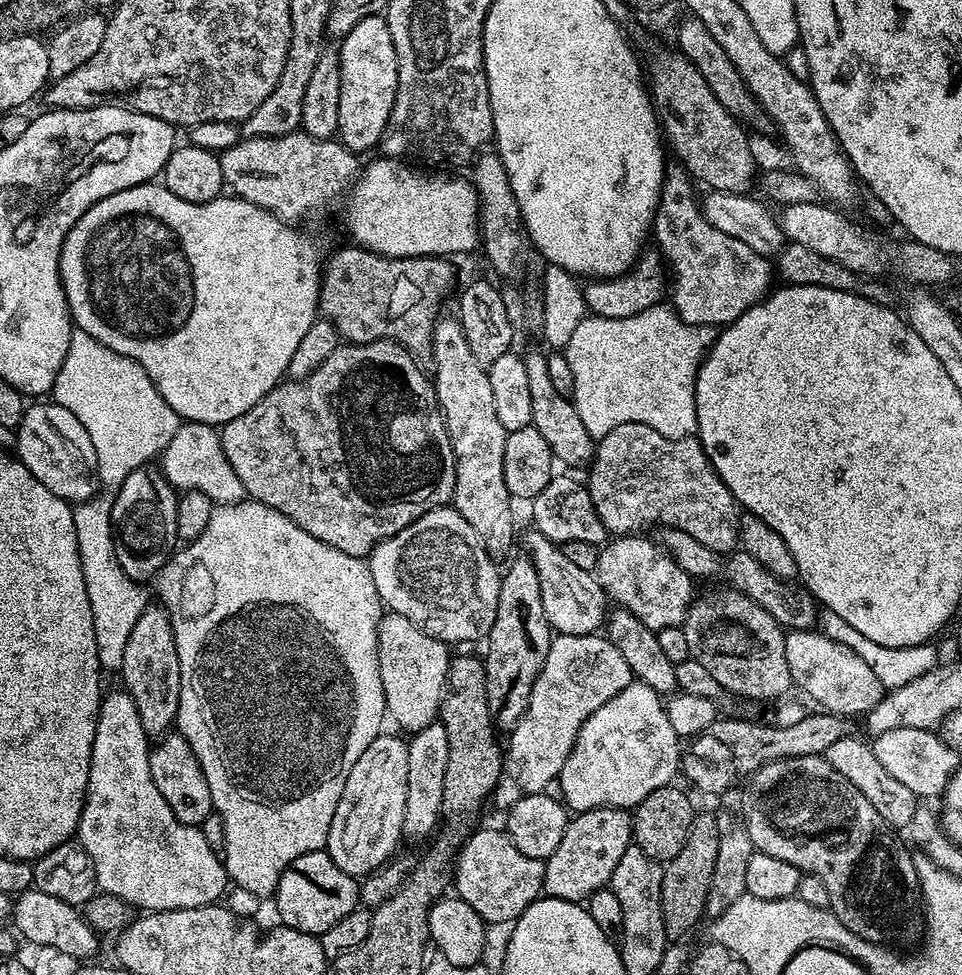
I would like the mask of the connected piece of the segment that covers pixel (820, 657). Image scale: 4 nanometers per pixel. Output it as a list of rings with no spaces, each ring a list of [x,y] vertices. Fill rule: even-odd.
[[[817,629],[790,630],[784,641],[786,664],[793,685],[812,698],[823,711],[845,718],[856,718],[858,714],[864,716],[886,695],[886,686],[850,646],[834,641]]]

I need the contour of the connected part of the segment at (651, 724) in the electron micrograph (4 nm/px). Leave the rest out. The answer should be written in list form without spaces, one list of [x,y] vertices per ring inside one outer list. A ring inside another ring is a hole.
[[[633,682],[586,718],[560,771],[559,795],[573,813],[603,807],[632,810],[646,794],[675,781],[681,755],[682,740],[670,726],[662,696],[644,683]]]

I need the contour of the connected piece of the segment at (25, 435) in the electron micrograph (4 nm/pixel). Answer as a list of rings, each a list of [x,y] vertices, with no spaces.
[[[32,402],[24,409],[22,422],[14,430],[16,448],[14,455],[21,460],[58,498],[71,502],[73,505],[83,504],[92,499],[98,492],[96,475],[96,451],[94,442],[90,442],[90,434],[86,434],[86,426],[66,410],[66,406],[55,402]]]

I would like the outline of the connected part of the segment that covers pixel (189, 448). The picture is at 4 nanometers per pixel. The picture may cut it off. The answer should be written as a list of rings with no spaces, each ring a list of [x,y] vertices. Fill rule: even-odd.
[[[181,423],[174,438],[165,446],[158,464],[172,487],[181,493],[201,492],[216,506],[238,504],[245,499],[246,493],[242,482],[238,482],[238,474],[234,474],[234,466],[230,466],[226,454],[222,454],[220,433],[211,424]]]

